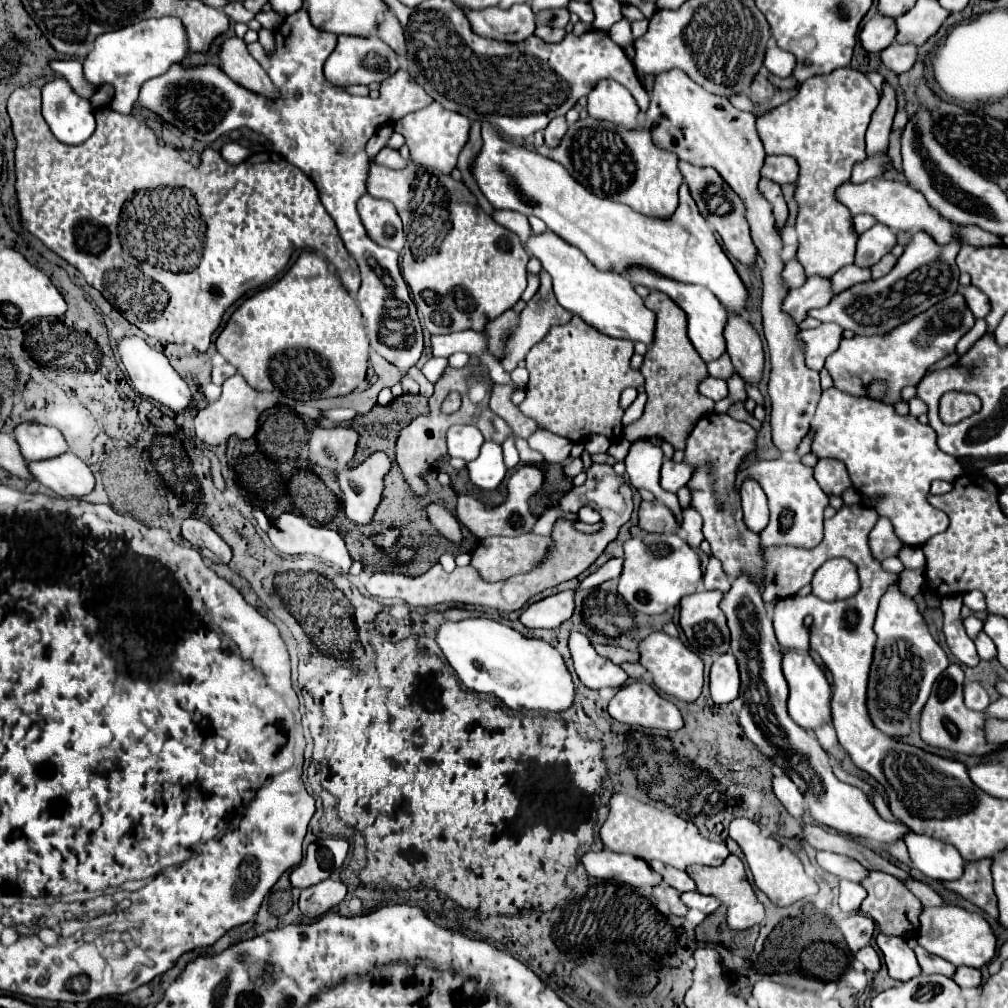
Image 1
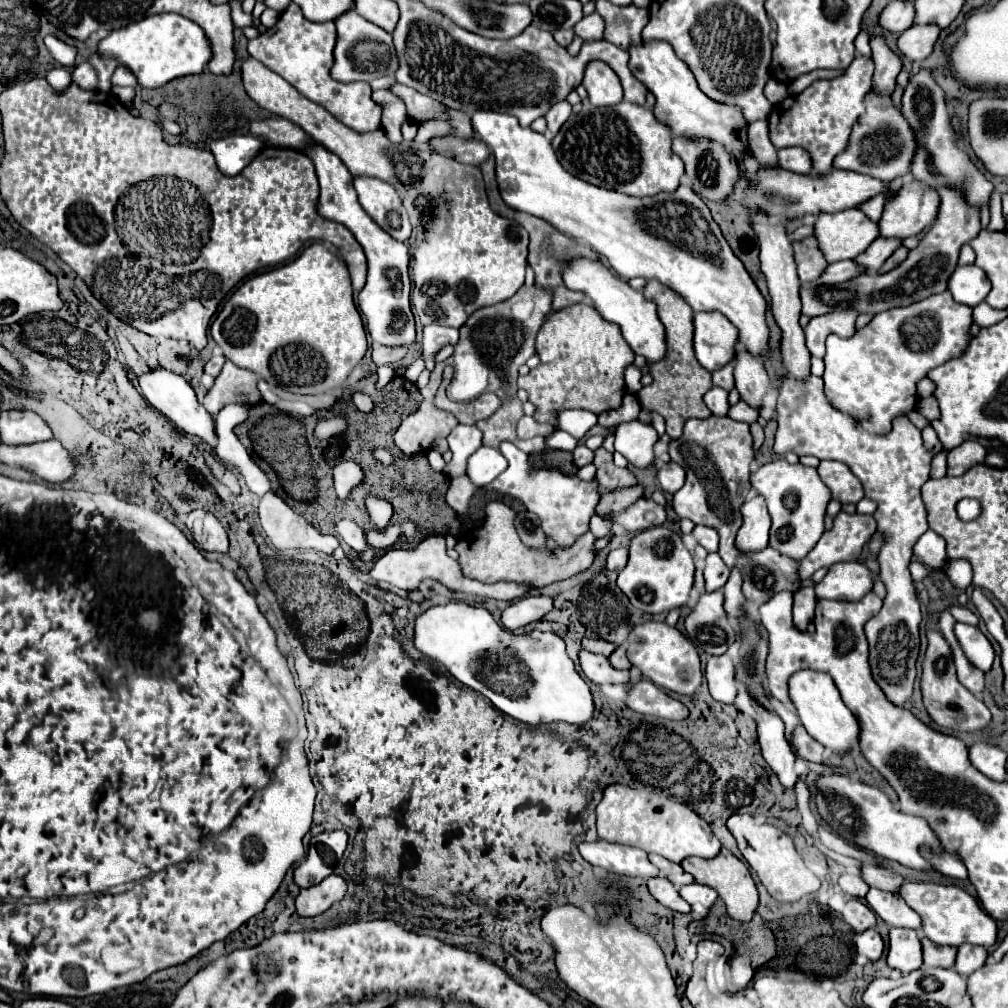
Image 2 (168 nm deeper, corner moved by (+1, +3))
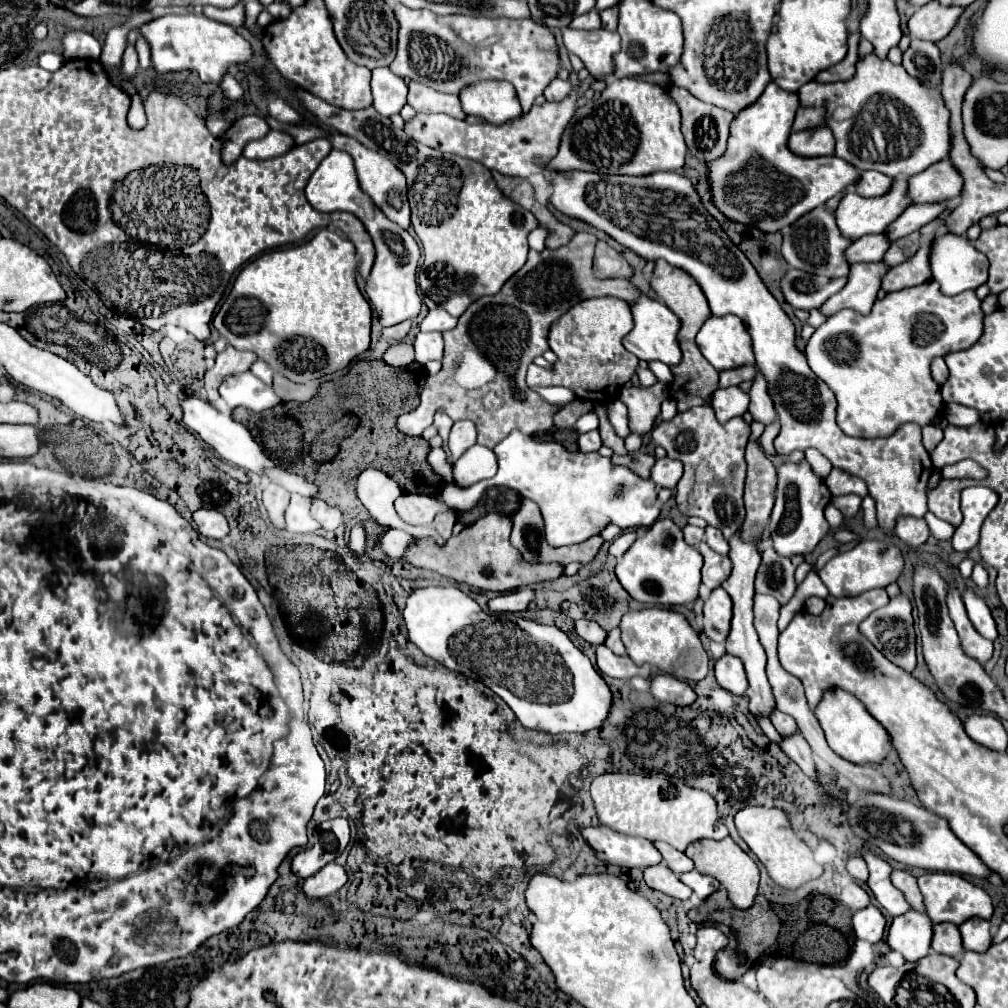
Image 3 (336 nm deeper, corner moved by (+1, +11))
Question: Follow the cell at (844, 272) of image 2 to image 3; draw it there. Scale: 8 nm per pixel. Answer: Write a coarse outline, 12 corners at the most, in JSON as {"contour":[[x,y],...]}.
{"contour":[[885,234],[863,236],[845,250],[849,264],[881,262],[889,248]]}

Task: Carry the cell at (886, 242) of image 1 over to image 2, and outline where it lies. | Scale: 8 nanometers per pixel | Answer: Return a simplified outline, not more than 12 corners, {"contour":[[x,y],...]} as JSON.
{"contour":[[905,184],[885,204],[881,236],[909,238],[937,218],[937,190]]}

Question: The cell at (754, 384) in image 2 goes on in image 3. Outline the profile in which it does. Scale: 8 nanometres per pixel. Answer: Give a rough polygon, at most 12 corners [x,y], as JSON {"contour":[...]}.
{"contour":[[759,370],[753,378],[749,412],[769,424],[777,418],[767,380]]}

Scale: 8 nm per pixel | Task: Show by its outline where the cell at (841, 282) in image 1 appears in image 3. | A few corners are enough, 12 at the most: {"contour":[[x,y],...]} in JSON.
{"contour":[[947,202],[909,206],[885,236],[895,242],[933,222]]}

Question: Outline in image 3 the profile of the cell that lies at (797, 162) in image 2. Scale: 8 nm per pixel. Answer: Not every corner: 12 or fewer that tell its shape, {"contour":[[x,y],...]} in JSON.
{"contour":[[829,128],[793,132],[789,150],[815,158],[833,154]]}

